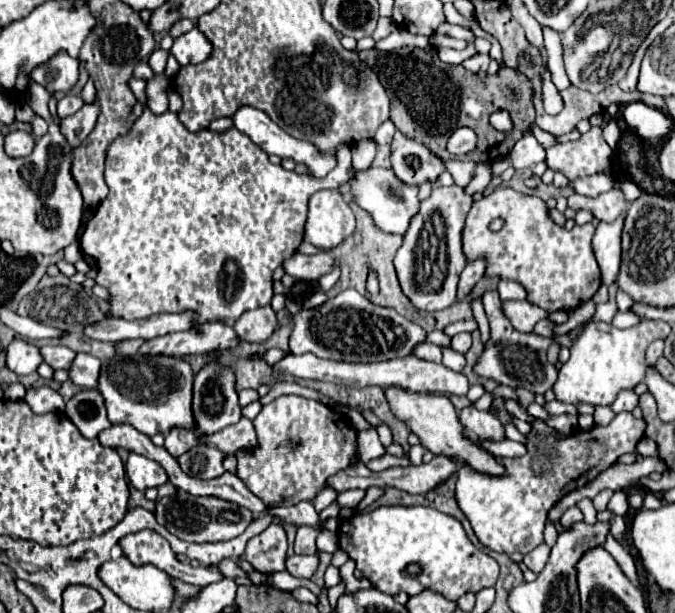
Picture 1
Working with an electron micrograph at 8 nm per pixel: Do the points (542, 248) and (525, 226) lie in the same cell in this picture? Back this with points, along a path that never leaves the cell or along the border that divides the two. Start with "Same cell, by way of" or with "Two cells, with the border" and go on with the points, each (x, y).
Same cell, by way of (532, 237)

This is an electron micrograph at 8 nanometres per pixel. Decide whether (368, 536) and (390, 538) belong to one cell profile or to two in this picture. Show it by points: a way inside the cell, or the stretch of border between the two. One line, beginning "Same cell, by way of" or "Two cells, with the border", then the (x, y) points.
Same cell, by way of (379, 534)

